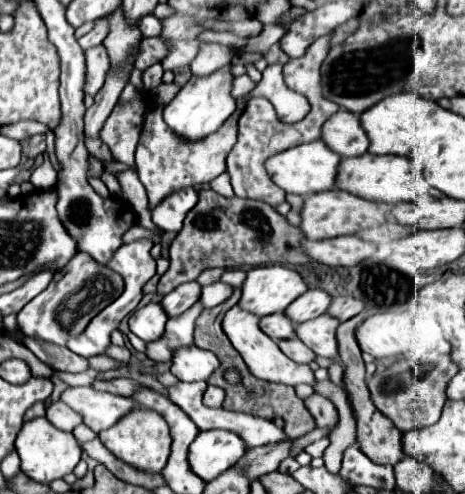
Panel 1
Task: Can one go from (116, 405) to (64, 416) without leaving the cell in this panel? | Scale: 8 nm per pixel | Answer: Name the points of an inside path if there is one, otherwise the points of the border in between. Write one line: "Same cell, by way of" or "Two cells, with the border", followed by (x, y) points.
Two cells, with the border (61, 399), (62, 401), (65, 401), (67, 403), (67, 406), (69, 406), (69, 408), (72, 408), (75, 412), (78, 412), (82, 416), (82, 423)

